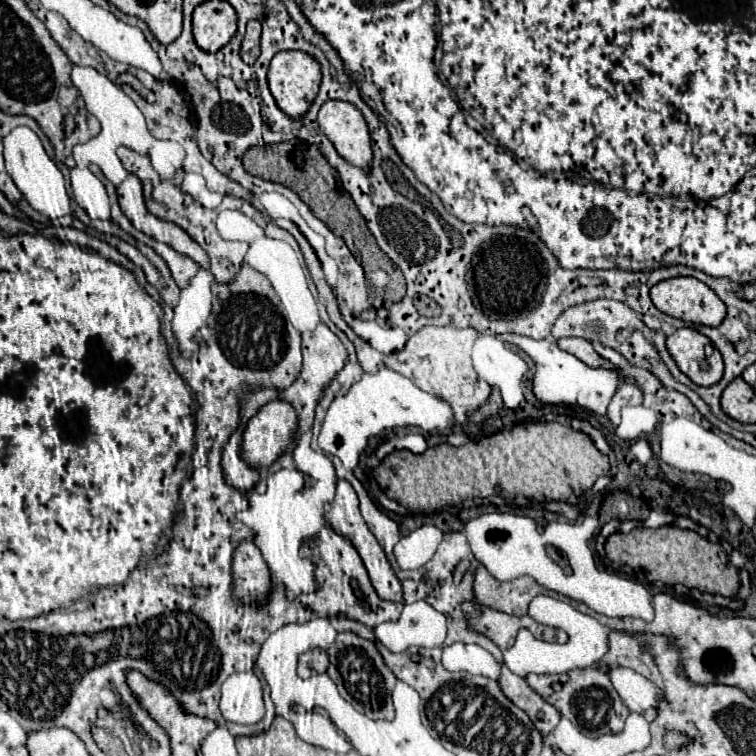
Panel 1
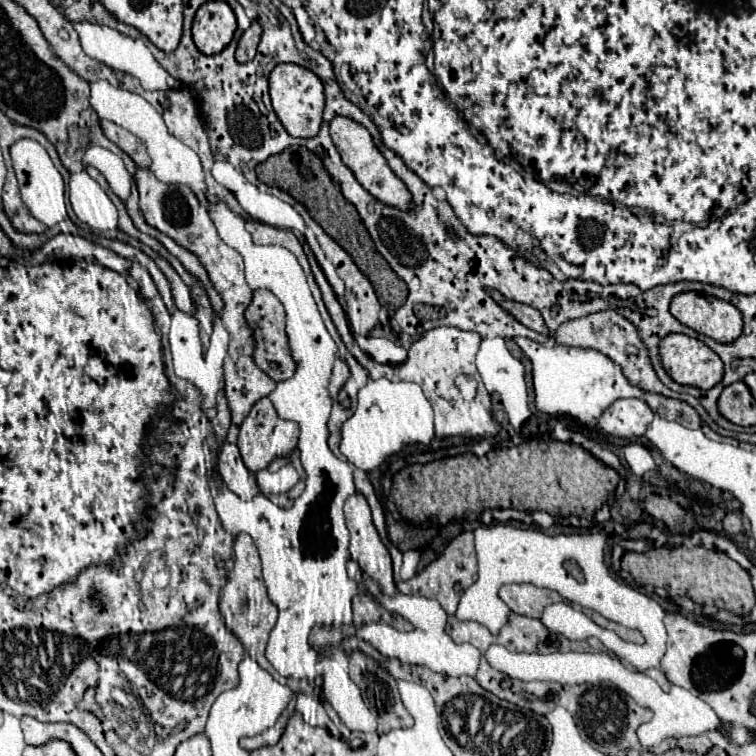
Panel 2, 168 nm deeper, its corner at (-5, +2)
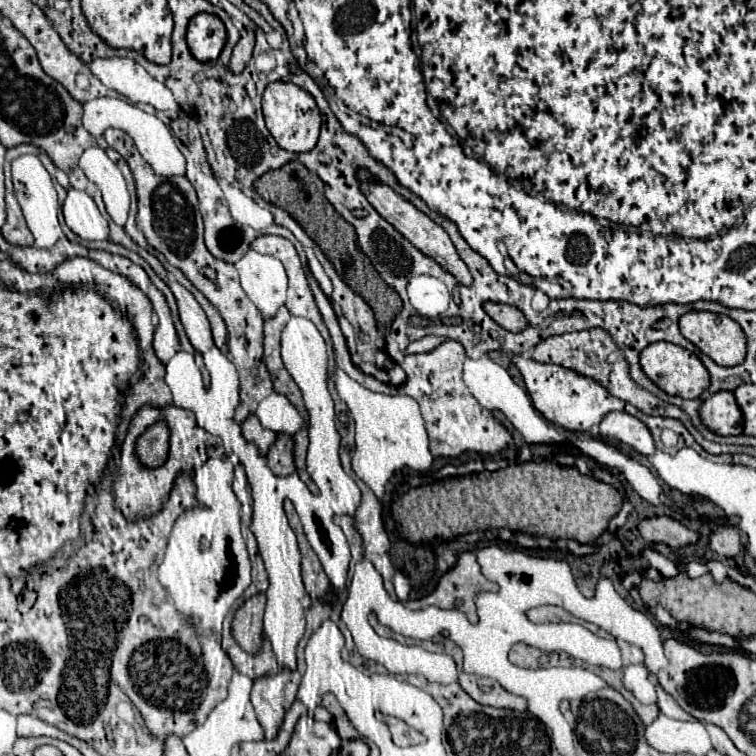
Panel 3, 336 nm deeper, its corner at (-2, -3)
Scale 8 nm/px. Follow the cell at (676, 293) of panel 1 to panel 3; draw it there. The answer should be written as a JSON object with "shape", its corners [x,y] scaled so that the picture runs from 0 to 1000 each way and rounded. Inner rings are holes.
{"shape":[[[913,411],[899,422],[902,443],[955,485],[979,483],[987,472],[987,443],[960,417]]]}

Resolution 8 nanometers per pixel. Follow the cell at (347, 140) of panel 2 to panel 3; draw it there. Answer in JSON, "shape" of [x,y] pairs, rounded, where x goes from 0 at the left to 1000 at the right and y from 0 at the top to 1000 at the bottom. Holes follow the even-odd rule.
{"shape":[[[476,226],[476,229],[474,229],[474,237],[479,237],[479,253],[484,253],[484,261],[489,263],[492,274],[495,274],[516,298],[521,298],[526,308],[532,308],[553,332],[558,332],[561,337],[566,337],[569,343],[574,343],[577,348],[582,348],[595,364],[603,366],[606,374],[611,374],[611,377],[622,377],[622,374],[624,374],[624,364],[622,364],[616,348],[608,343],[608,337],[606,337],[606,332],[601,329],[595,313],[590,311],[590,306],[587,306],[582,298],[577,298],[571,290],[566,290],[558,279],[553,279],[545,269],[540,269],[537,263],[532,263],[526,255],[516,253],[516,247],[505,247],[505,245],[500,245],[500,242],[495,242],[495,239],[487,239],[487,237],[484,237],[484,226]]]}

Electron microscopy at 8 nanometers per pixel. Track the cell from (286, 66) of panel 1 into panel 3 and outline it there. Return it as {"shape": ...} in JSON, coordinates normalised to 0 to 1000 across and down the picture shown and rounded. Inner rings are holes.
{"shape":[[[357,110],[347,126],[347,147],[349,147],[349,160],[354,173],[360,176],[362,187],[386,202],[399,202],[410,200],[423,176],[423,147],[415,136],[415,131],[399,120],[389,110]]]}

